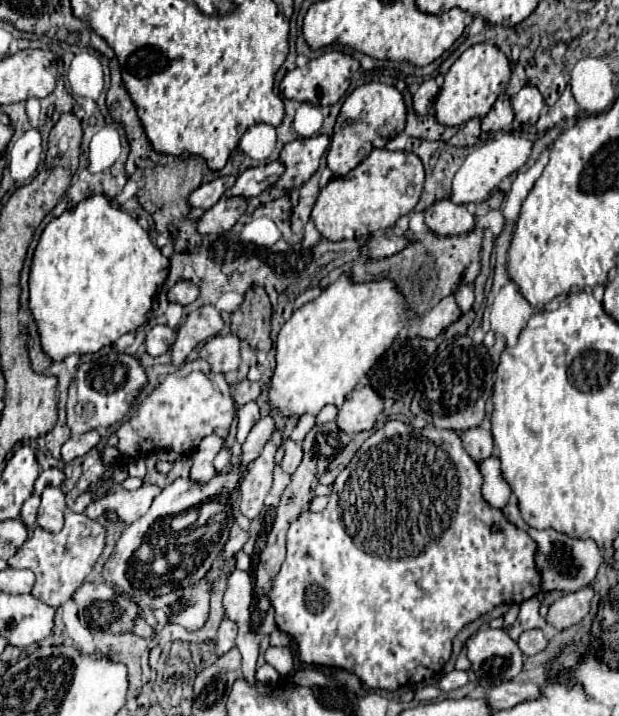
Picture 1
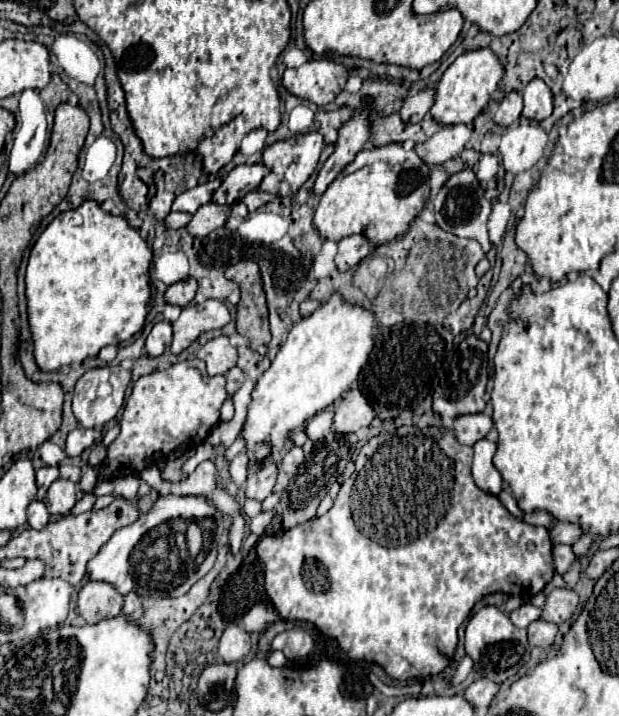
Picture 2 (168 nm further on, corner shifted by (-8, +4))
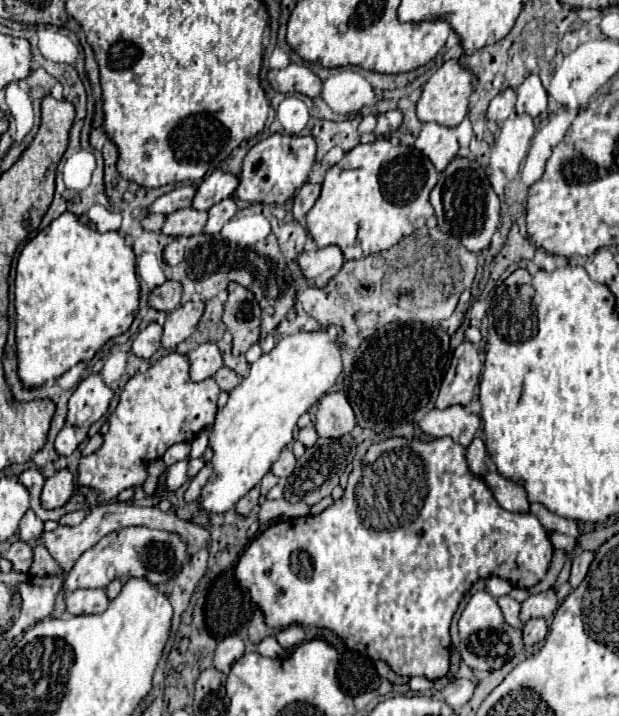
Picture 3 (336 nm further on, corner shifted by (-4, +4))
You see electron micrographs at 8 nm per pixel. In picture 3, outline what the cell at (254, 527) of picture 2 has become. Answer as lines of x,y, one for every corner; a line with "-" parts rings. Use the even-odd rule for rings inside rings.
276,499
276,501
264,501
258,511
258,521
264,525
272,519
294,519
294,517
304,517
310,513
310,507
306,503
288,503
286,499

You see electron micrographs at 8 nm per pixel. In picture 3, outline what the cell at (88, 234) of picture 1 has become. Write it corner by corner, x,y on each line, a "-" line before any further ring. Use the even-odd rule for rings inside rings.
66,211
62,213
58,219
54,219
46,229
42,229
34,239
30,239
24,249
20,251
18,257
18,265
16,265
16,347
18,347
18,377
22,379
22,383
26,387
40,387
46,381
58,379
62,373
66,373
70,367
74,367
80,361
88,361
94,357
94,353
108,343
112,337
122,335
130,329
136,313
138,313
138,305
140,305
140,281
136,277
136,255
132,251
130,245
126,245
124,235
120,235
118,231
110,231
110,233
98,233
96,229
88,227
86,223
80,221
78,215

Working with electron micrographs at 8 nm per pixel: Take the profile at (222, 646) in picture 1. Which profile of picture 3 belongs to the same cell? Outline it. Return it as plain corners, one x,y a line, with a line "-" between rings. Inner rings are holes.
228,635
222,639
214,653
214,667
222,673
228,673
232,663
244,655
244,641
238,635

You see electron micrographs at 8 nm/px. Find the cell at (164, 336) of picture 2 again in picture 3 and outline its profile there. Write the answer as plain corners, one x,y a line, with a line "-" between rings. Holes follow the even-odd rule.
150,323
134,339
134,345
132,345
134,355
142,359
150,359
160,349
160,339
162,339
162,327
158,323

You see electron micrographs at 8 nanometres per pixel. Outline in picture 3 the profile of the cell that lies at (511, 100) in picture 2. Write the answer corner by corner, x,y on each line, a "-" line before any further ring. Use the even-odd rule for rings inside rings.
504,89
500,95
496,95
490,101
490,107
488,107
486,115
488,115
488,119
502,125
514,113
514,105
516,105
516,91
514,89

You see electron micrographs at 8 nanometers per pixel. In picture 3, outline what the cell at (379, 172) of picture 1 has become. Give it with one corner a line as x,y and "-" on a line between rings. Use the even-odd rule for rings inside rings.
378,139
370,145
358,145
346,153
346,157
328,169
322,193
316,205
306,215
306,229
316,241
318,247
338,245
344,251
344,259
362,259
372,253
380,253
384,249
394,247
400,239
412,235
420,229
428,217
434,215
428,195
436,185
436,169
432,167
430,159
420,155
420,151
392,145
388,139

